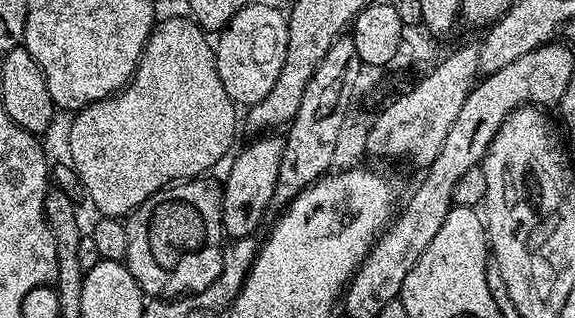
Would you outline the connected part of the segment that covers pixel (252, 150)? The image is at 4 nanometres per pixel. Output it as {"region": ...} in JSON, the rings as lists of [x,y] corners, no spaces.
{"region":[[[265,133],[249,143],[237,156],[225,175],[221,192],[221,226],[230,240],[248,239],[273,207],[275,181],[279,181],[279,163],[283,161],[285,139],[277,133]]]}

